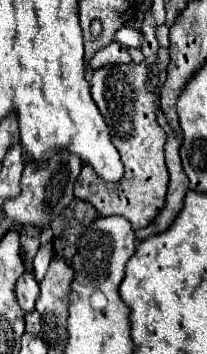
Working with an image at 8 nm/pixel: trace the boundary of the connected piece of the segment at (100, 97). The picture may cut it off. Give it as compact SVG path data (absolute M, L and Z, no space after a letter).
M145 63L105 65L97 69L97 73L93 73L91 95L107 127L111 129L113 145L117 147L125 163L125 175L123 181L119 183L107 183L101 181L101 177L97 177L91 167L83 165L73 187L75 197L81 201L89 201L101 217L121 215L133 225L133 231L147 227L159 215L159 209L163 209L165 205L167 183L169 183L169 173L163 155L167 133L163 133L163 127L157 121L159 97L149 89L145 89L145 81L147 81Z

